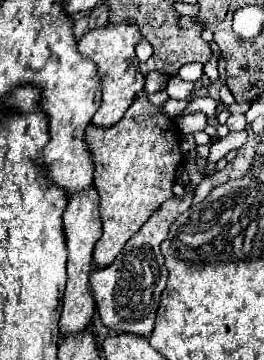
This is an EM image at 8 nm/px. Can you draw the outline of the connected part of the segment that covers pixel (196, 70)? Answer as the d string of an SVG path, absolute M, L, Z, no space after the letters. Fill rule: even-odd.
M198 62L186 64L186 66L180 68L178 76L180 76L182 80L186 80L186 82L196 82L196 80L200 80L200 76L202 76L202 64L198 64Z

